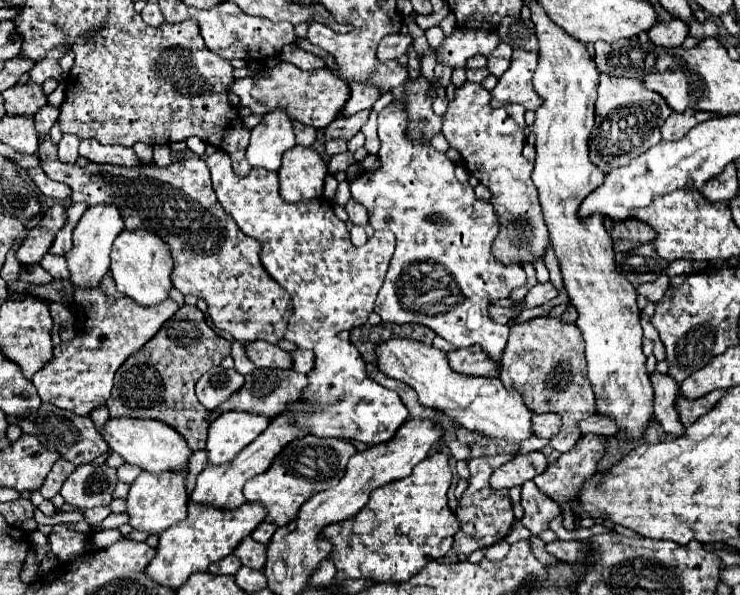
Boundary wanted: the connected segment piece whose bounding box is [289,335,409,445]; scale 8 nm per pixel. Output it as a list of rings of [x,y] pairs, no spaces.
[[[337,335],[329,337],[329,339],[319,339],[315,343],[313,351],[315,351],[315,367],[307,375],[309,377],[309,387],[305,389],[303,397],[297,403],[289,405],[289,407],[295,407],[295,405],[305,401],[305,403],[313,405],[313,411],[297,415],[297,423],[295,425],[301,427],[301,429],[309,429],[317,437],[337,437],[337,439],[361,441],[361,443],[367,443],[367,445],[379,445],[379,443],[391,441],[395,431],[409,419],[409,411],[401,403],[399,395],[395,391],[389,391],[389,389],[377,385],[375,381],[371,381],[367,377],[365,361],[363,361],[363,357],[359,355],[357,347],[351,341],[343,341]]]

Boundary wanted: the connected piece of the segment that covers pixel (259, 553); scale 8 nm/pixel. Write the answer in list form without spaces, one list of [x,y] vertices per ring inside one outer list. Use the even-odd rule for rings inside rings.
[[[245,537],[233,553],[241,559],[243,565],[247,565],[251,569],[263,569],[265,567],[267,549],[265,549],[265,545],[253,541],[251,537]]]

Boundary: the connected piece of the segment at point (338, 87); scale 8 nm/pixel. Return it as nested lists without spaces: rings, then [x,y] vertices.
[[[285,61],[277,63],[273,69],[265,69],[257,77],[237,79],[231,85],[231,91],[237,93],[237,97],[241,99],[241,105],[249,107],[251,113],[265,115],[281,107],[289,113],[291,119],[311,125],[315,129],[325,129],[339,115],[339,111],[349,99],[349,85],[343,83],[343,79],[339,79],[327,67],[315,69],[315,71],[301,71],[299,67]]]

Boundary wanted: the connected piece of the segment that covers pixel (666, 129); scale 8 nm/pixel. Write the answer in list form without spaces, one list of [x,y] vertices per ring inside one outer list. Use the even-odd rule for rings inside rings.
[[[687,109],[685,113],[671,113],[667,117],[667,123],[661,127],[663,139],[665,141],[679,141],[683,135],[687,135],[695,125],[713,119],[719,115],[711,115],[707,111],[695,111],[695,109]]]

